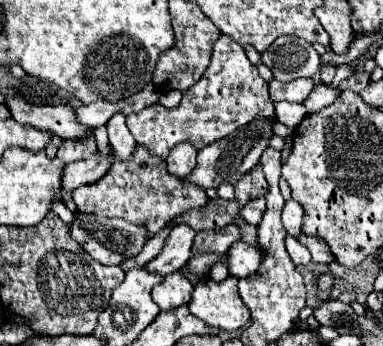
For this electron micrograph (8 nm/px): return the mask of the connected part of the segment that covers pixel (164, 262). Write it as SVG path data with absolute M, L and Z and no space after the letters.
M176 225L170 237L166 239L162 253L150 263L146 263L146 269L150 273L160 273L160 275L180 271L190 259L190 247L192 247L194 235L196 231L190 225Z

